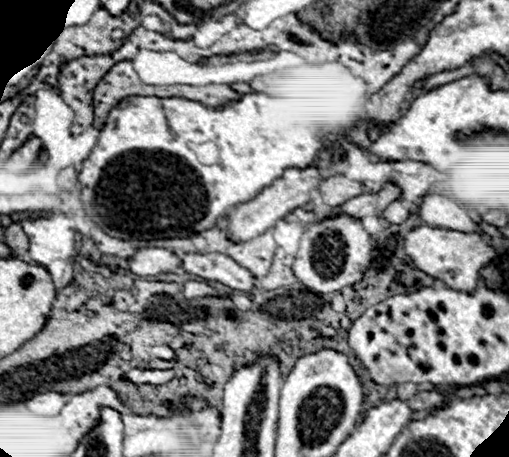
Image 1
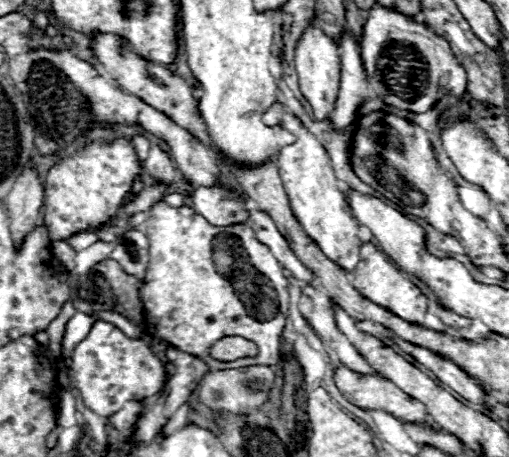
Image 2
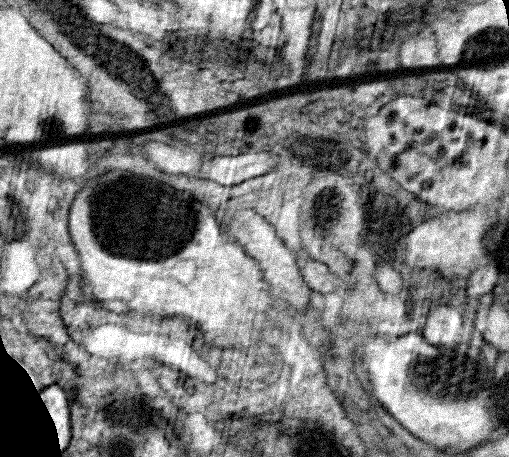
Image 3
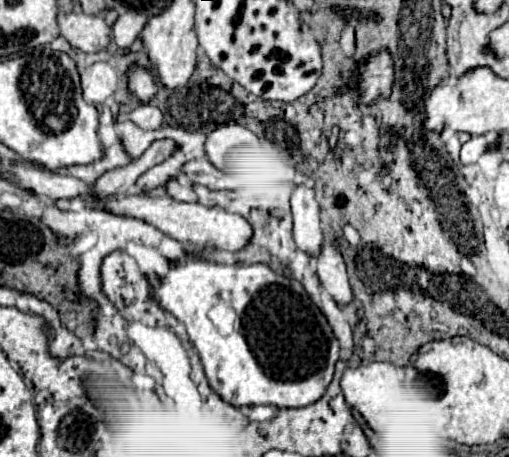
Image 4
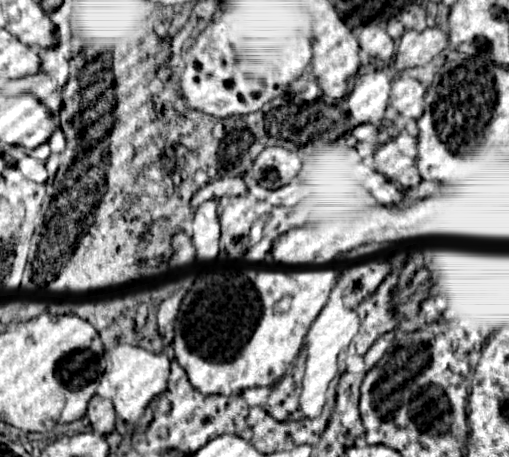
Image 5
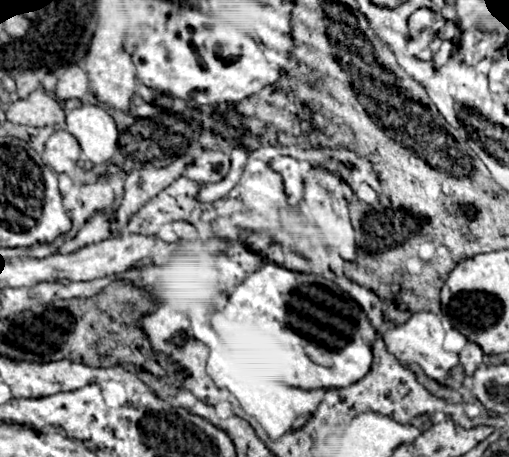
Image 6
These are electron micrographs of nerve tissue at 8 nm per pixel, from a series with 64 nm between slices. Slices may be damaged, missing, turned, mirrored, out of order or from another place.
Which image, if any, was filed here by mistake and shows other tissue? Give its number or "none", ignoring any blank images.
2

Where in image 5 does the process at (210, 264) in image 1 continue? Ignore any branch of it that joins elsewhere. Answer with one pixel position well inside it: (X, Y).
(205, 226)

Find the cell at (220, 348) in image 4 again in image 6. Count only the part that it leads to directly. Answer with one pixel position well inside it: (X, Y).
(274, 313)

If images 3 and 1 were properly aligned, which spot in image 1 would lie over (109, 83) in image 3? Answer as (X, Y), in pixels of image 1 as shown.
(68, 340)

